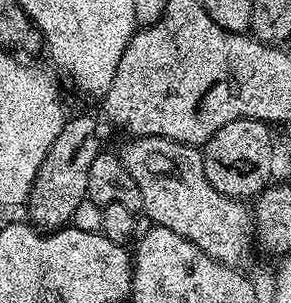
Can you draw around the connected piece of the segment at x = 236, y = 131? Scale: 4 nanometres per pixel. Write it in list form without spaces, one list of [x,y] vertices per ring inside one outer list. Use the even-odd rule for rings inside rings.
[[[236,120],[227,122],[201,148],[203,174],[219,194],[238,198],[256,198],[274,179],[273,136],[270,125],[263,120]]]

